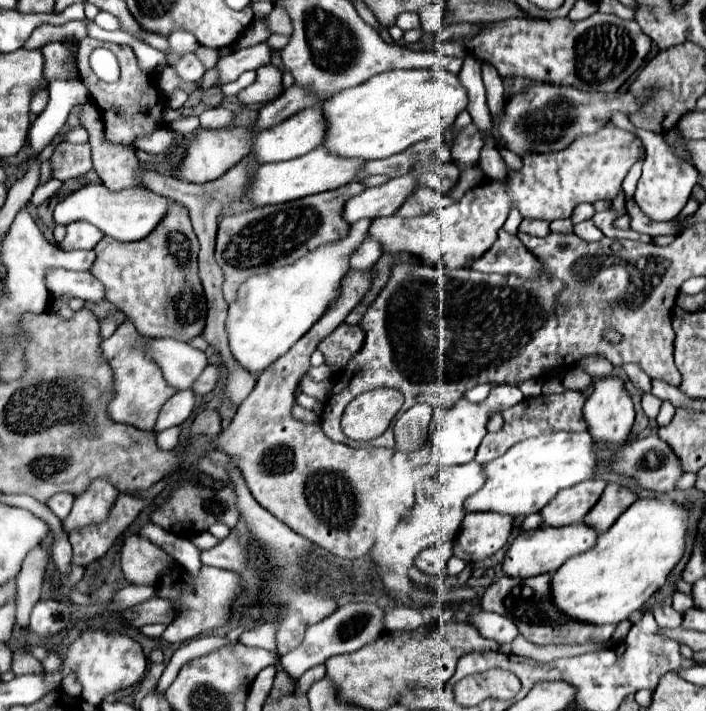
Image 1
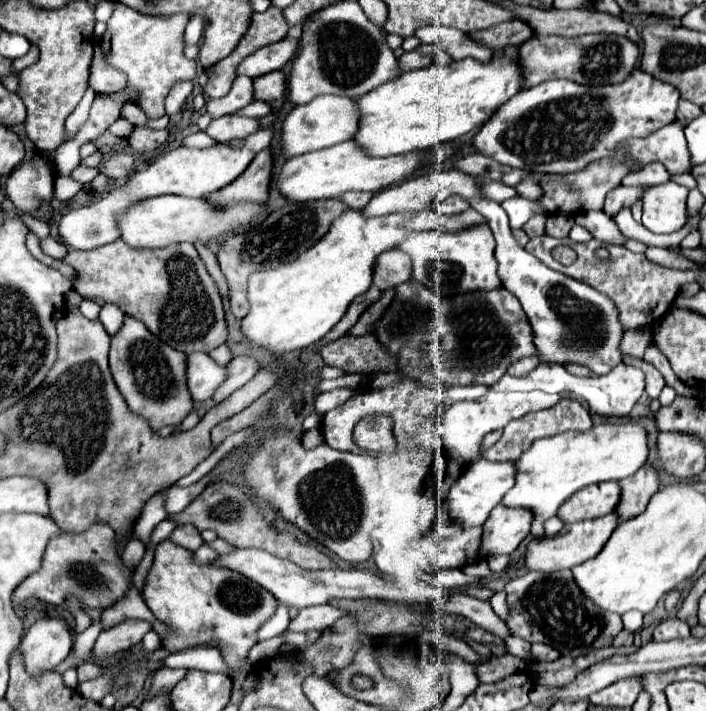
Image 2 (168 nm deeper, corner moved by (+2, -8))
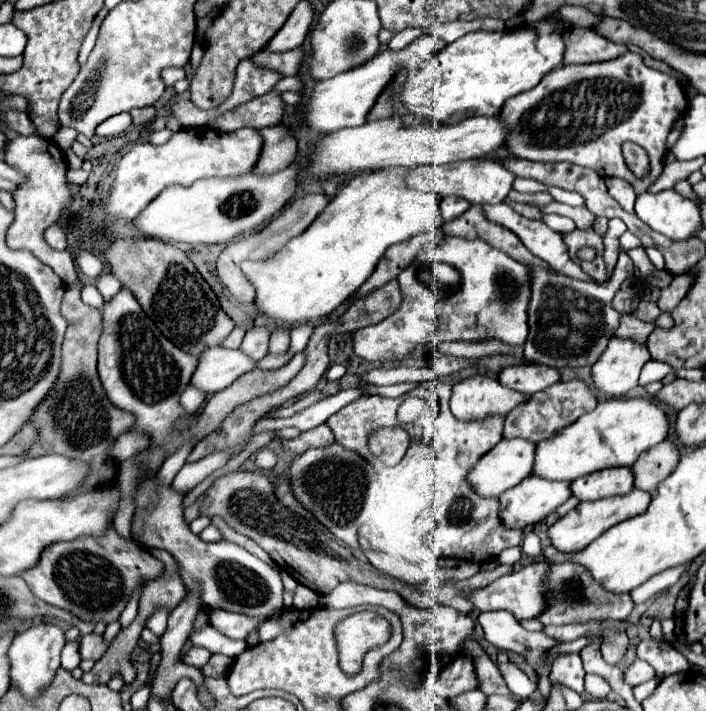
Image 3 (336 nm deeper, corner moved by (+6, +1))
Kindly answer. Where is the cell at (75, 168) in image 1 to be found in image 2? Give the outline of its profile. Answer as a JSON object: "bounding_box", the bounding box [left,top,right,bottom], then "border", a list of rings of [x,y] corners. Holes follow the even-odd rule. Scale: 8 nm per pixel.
{"bounding_box":[70,163,98,183],"border":[[[80,163],[80,165],[70,173],[70,177],[76,179],[76,181],[80,181],[80,183],[88,183],[88,181],[92,181],[96,175],[98,175],[96,169],[86,167],[86,165],[82,165],[82,163]]]}

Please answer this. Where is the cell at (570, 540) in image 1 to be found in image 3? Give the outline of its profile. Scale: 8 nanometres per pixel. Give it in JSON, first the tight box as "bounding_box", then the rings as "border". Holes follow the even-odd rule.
{"bounding_box":[548,488,652,552],"border":[[[636,488],[636,490],[632,490],[630,494],[624,494],[624,496],[602,498],[602,500],[594,500],[594,502],[580,502],[574,510],[570,510],[554,526],[550,526],[548,536],[552,540],[552,546],[558,548],[560,552],[580,552],[590,542],[594,542],[600,534],[604,534],[608,528],[644,512],[648,508],[650,500],[652,500],[652,496],[648,492]]]}

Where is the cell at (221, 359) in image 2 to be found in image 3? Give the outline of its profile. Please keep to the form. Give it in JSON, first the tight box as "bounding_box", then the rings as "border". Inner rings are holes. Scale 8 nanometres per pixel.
{"bounding_box":[222,326,246,348],"border":[[[236,326],[236,328],[230,332],[230,336],[222,342],[222,346],[224,346],[224,348],[240,348],[242,338],[244,338],[244,332],[246,332],[244,326]]]}

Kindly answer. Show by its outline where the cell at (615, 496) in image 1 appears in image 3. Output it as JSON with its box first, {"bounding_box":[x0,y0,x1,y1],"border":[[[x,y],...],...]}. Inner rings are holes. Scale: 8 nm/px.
{"bounding_box":[632,440,680,494],"border":[[[672,440],[656,444],[656,448],[644,452],[644,456],[640,456],[632,466],[636,474],[636,488],[654,494],[658,484],[674,472],[678,462],[680,462],[680,450]]]}

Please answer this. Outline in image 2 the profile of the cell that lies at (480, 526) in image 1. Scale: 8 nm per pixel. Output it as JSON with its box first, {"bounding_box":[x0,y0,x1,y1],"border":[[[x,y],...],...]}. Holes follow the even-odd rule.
{"bounding_box":[480,505,532,559],"border":[[[498,505],[482,525],[480,557],[490,559],[496,555],[510,555],[520,541],[530,533],[532,515],[524,509],[506,509]]]}

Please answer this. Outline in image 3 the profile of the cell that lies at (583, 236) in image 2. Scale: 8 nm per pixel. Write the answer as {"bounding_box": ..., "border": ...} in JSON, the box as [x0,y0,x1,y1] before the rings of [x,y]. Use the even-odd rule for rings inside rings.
{"bounding_box":[542,214,576,234],"border":[[[542,214],[542,220],[544,220],[552,230],[562,232],[562,234],[576,230],[574,220],[572,220],[572,218],[566,218],[566,216],[558,216],[558,214]]]}

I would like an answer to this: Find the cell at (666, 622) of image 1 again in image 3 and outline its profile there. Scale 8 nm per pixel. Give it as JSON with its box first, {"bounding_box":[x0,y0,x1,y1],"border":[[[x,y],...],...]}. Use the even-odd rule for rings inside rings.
{"bounding_box":[636,640,690,678],"border":[[[642,640],[636,648],[636,657],[646,660],[658,678],[666,678],[676,672],[686,672],[690,668],[688,660],[670,644],[658,640]]]}

